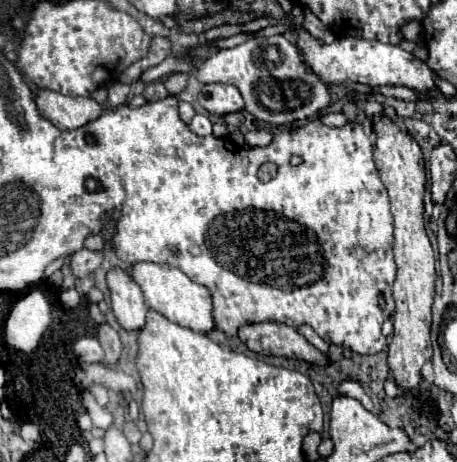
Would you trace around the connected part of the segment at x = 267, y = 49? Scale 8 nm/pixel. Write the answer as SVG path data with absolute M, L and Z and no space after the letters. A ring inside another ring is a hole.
M282 35L258 37L238 47L222 49L200 65L196 77L200 83L236 85L246 101L246 111L270 125L306 121L330 103L328 87L324 81L320 81L320 77L316 77L316 73L304 65L304 61L298 57L296 45Z

